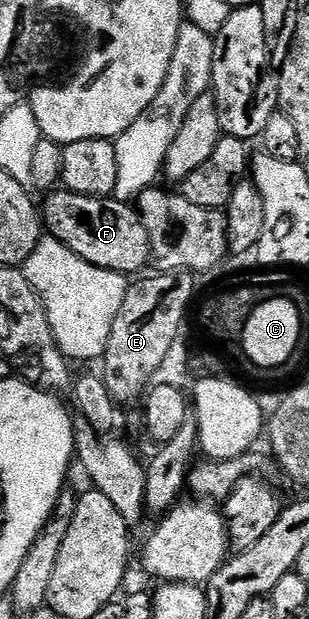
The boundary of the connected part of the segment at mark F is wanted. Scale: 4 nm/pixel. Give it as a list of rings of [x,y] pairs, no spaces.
[[[53,190],[47,193],[45,200],[48,201],[42,204],[42,224],[47,235],[74,250],[78,258],[106,270],[121,272],[129,278],[143,273],[144,267],[149,267],[152,251],[139,211],[132,209],[131,212],[128,204],[114,198],[87,196],[67,190]]]

